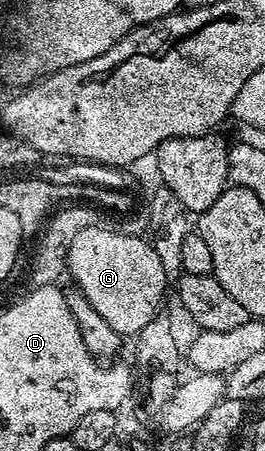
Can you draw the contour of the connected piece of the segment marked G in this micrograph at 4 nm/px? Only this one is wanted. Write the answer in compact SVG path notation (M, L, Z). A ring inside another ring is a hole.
M89 226L72 240L72 248L68 252L68 274L74 277L73 285L82 291L82 295L116 328L116 332L123 336L137 336L159 313L162 302L162 293L168 289L164 268L157 258L153 245L145 237L133 238L127 234L118 234L114 229L105 226Z

